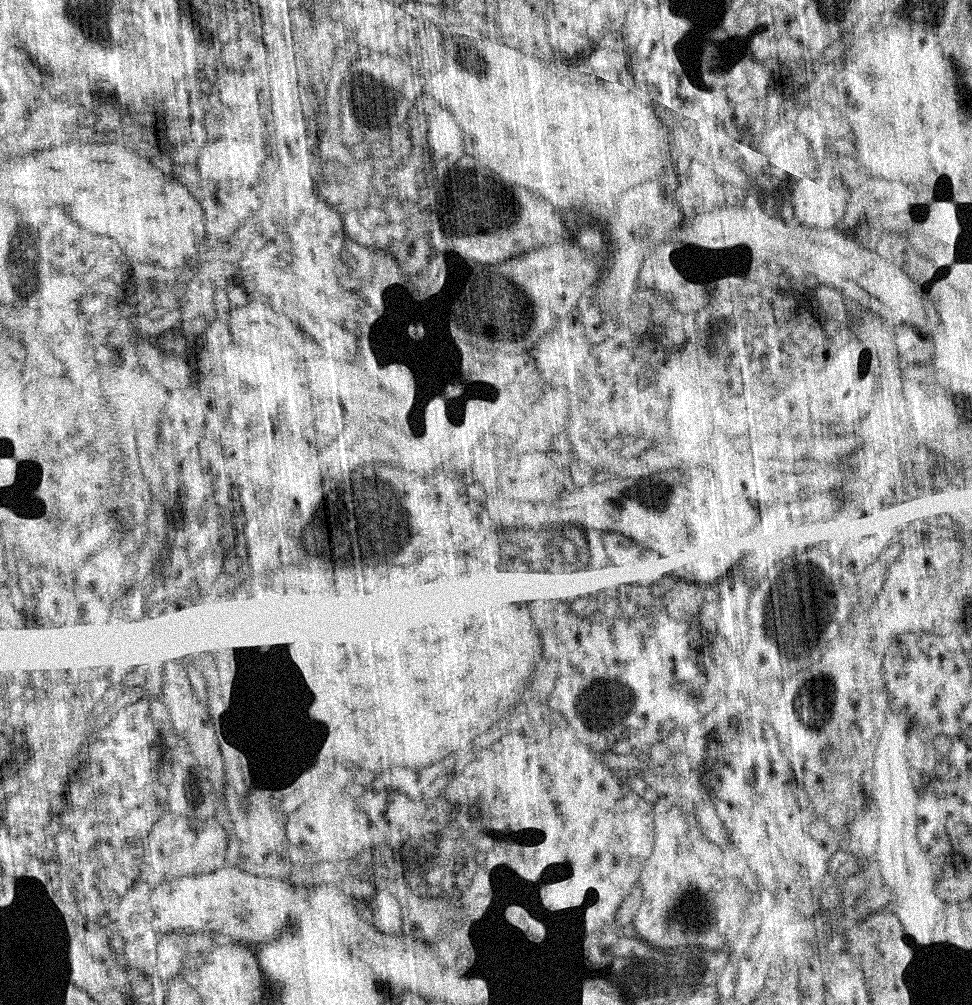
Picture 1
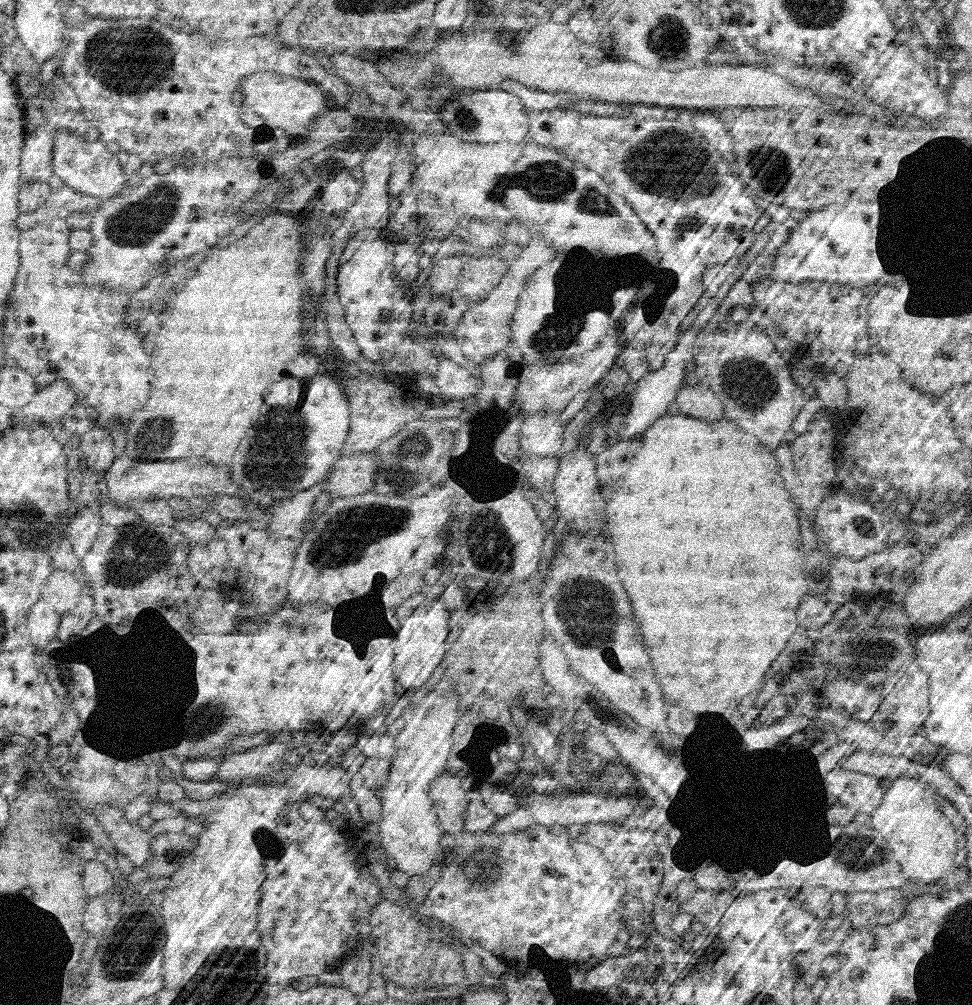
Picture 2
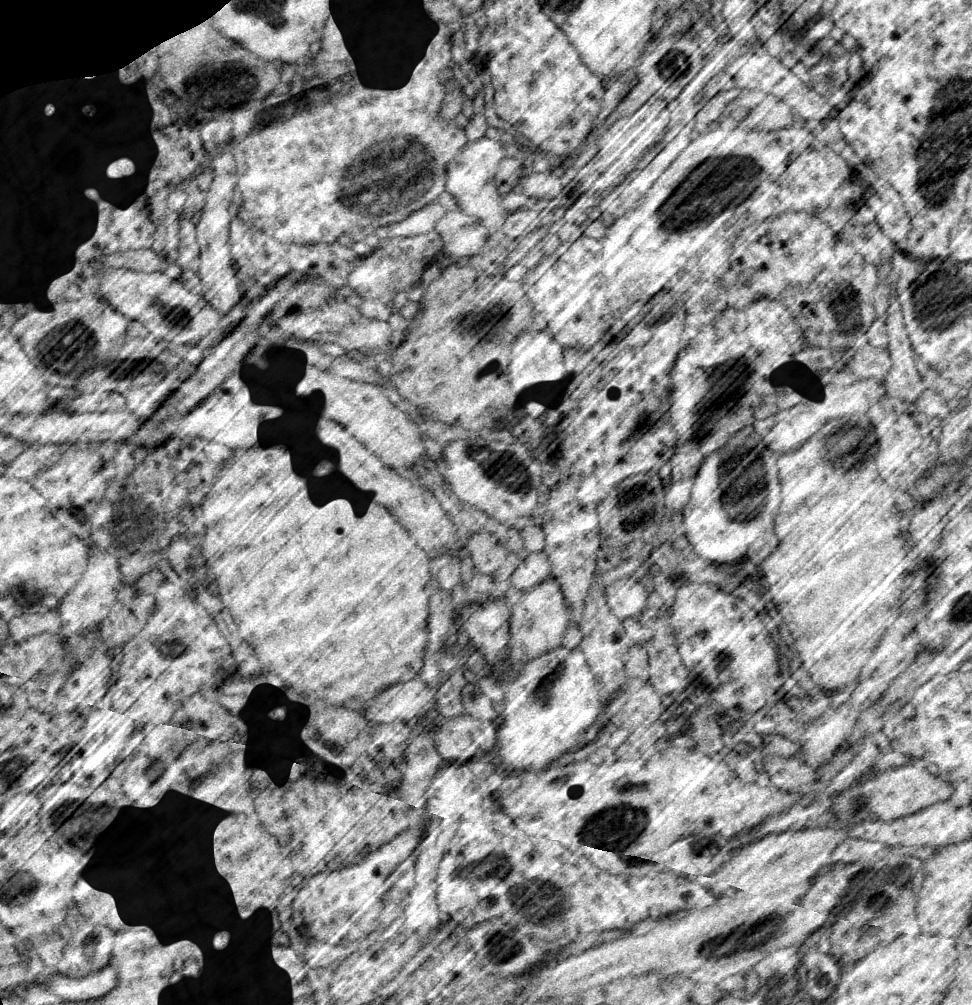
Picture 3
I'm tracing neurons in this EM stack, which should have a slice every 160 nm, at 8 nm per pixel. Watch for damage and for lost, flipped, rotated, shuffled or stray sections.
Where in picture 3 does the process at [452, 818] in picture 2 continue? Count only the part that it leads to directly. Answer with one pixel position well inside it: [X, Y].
[461, 234]

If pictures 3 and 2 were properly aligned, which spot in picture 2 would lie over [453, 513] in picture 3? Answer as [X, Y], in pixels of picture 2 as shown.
[563, 534]

